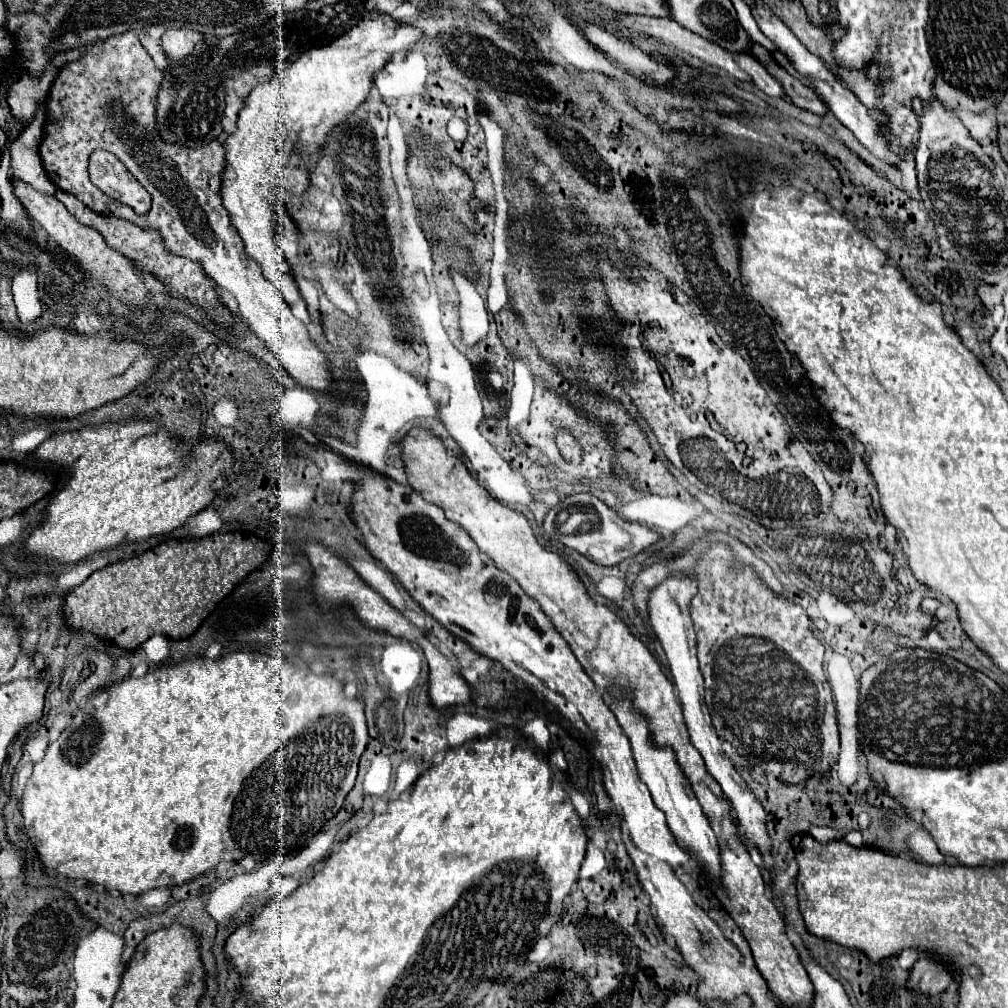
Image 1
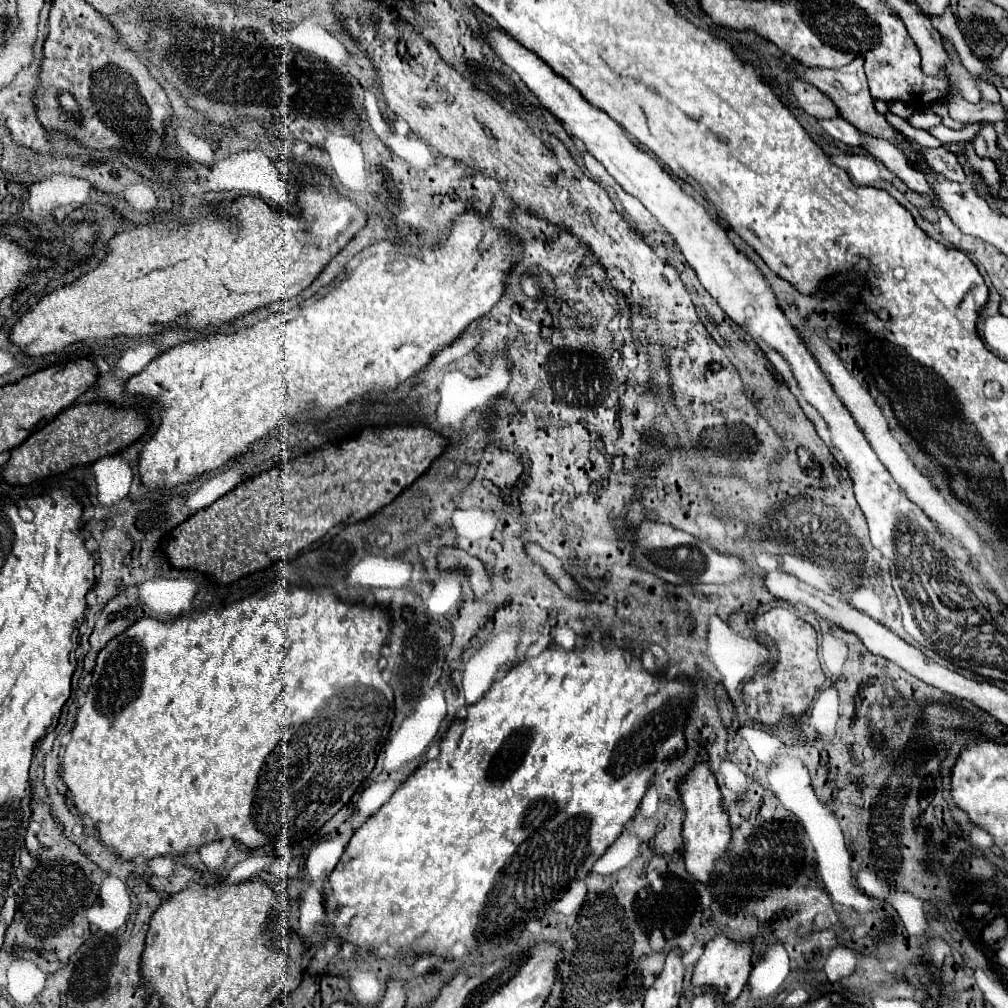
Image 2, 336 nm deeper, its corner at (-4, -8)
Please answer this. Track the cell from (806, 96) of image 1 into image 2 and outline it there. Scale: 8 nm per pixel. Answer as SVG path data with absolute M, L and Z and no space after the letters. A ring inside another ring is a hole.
M912 143L912 145L920 151L920 155L924 157L924 161L926 161L926 165L930 169L934 169L936 173L940 173L946 179L956 181L956 183L964 183L966 181L966 173L962 169L958 157L952 155L948 149L944 149L944 147L938 147L938 149L922 149L916 143Z

